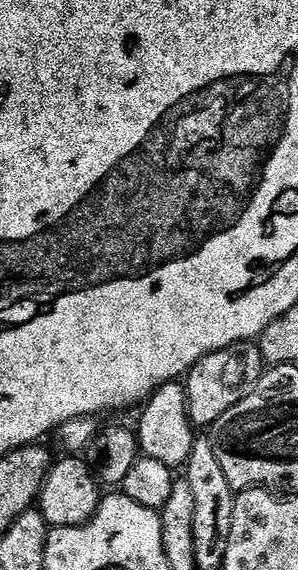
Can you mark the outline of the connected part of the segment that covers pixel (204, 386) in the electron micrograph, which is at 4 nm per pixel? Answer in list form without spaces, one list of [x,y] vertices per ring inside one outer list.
[[[256,342],[235,344],[203,356],[186,374],[186,391],[188,394],[188,417],[197,429],[211,429],[213,424],[226,414],[242,398],[253,395],[257,391],[260,379],[264,376],[266,365]]]

